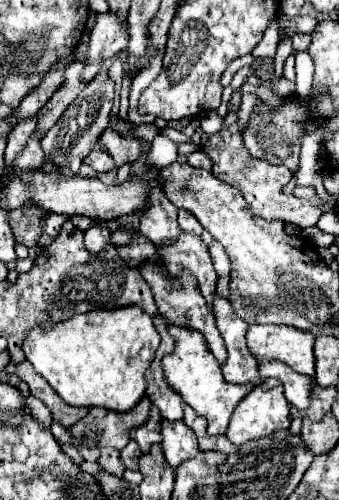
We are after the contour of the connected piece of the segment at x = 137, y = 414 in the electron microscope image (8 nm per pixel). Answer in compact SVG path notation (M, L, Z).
M142 397L140 403L126 413L90 407L88 415L70 427L74 435L74 445L86 457L86 461L96 459L96 445L124 449L124 445L128 443L128 431L140 427L148 419L150 407L152 403L148 397Z

